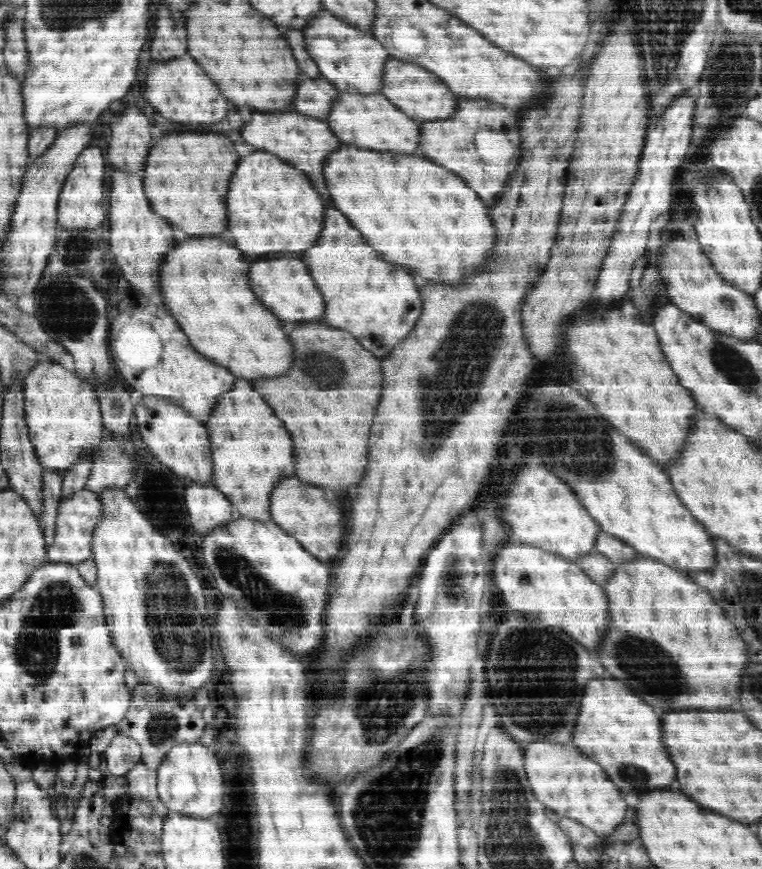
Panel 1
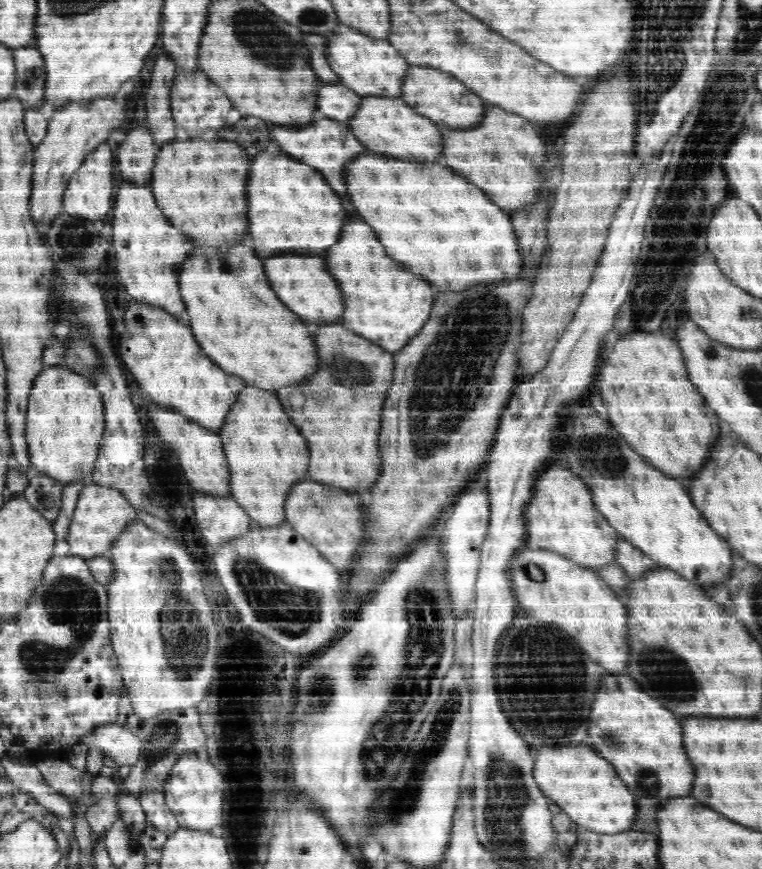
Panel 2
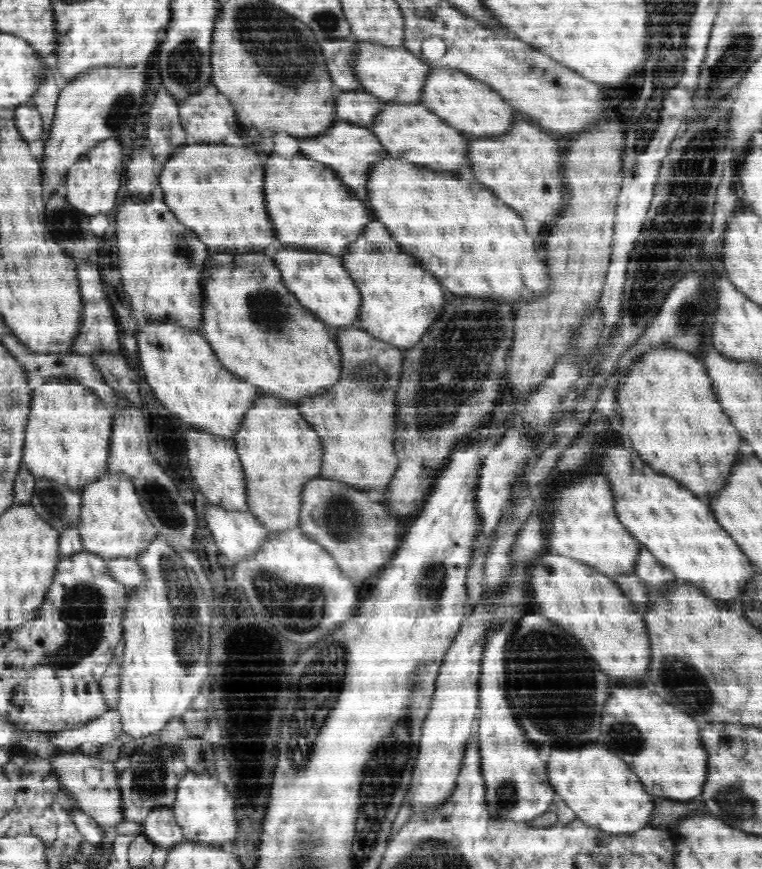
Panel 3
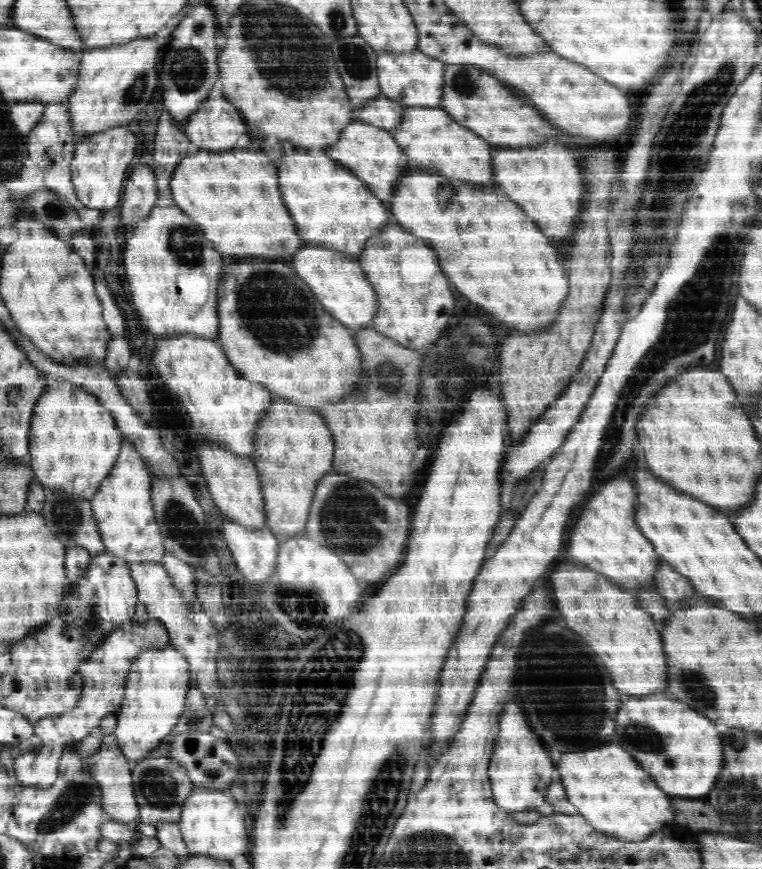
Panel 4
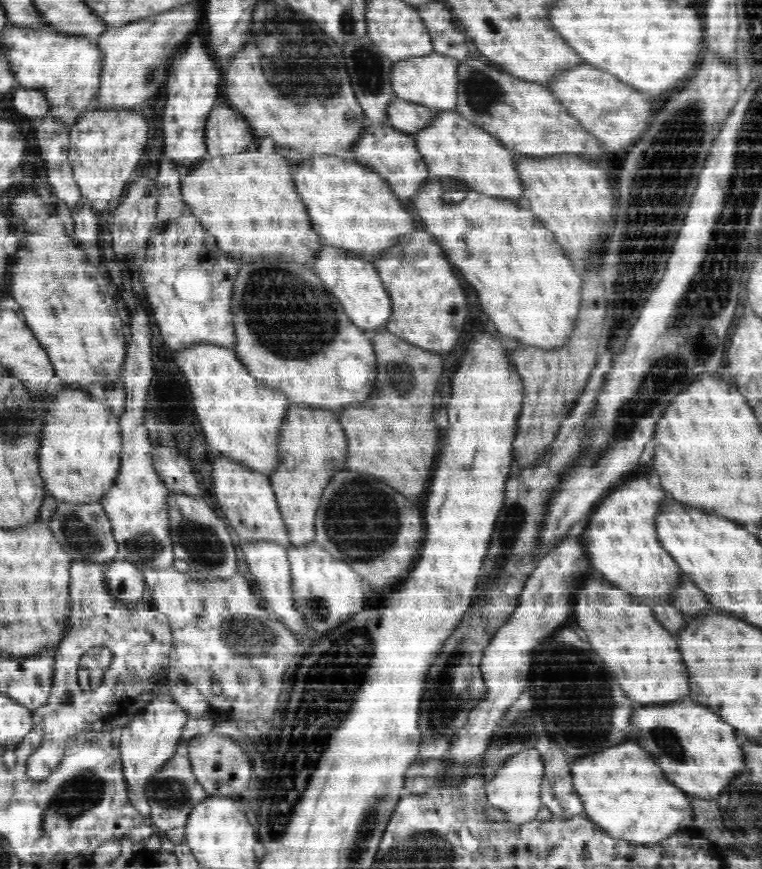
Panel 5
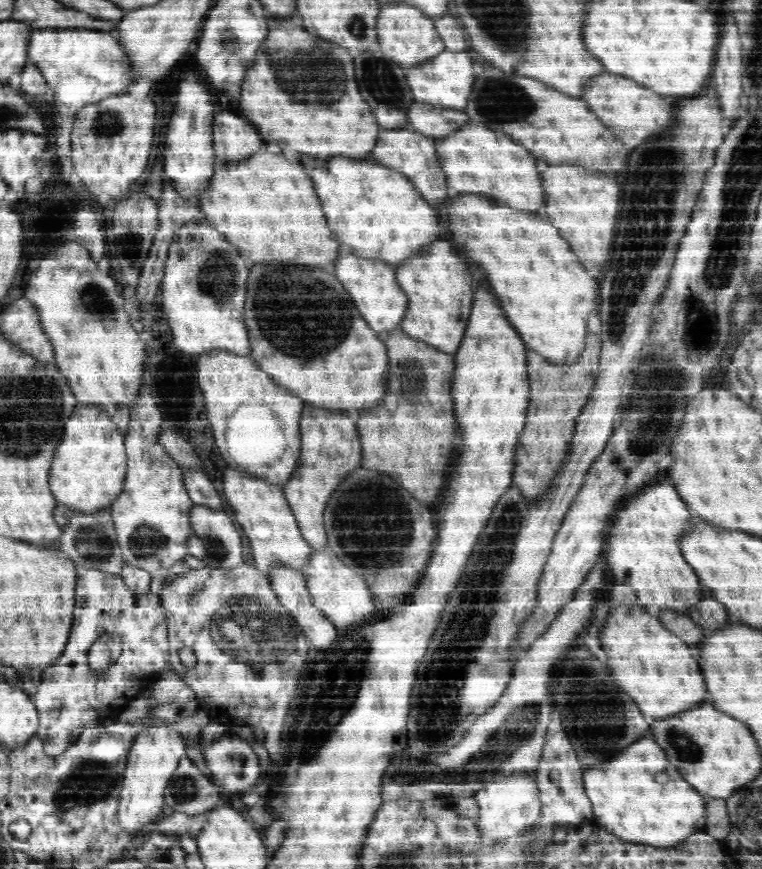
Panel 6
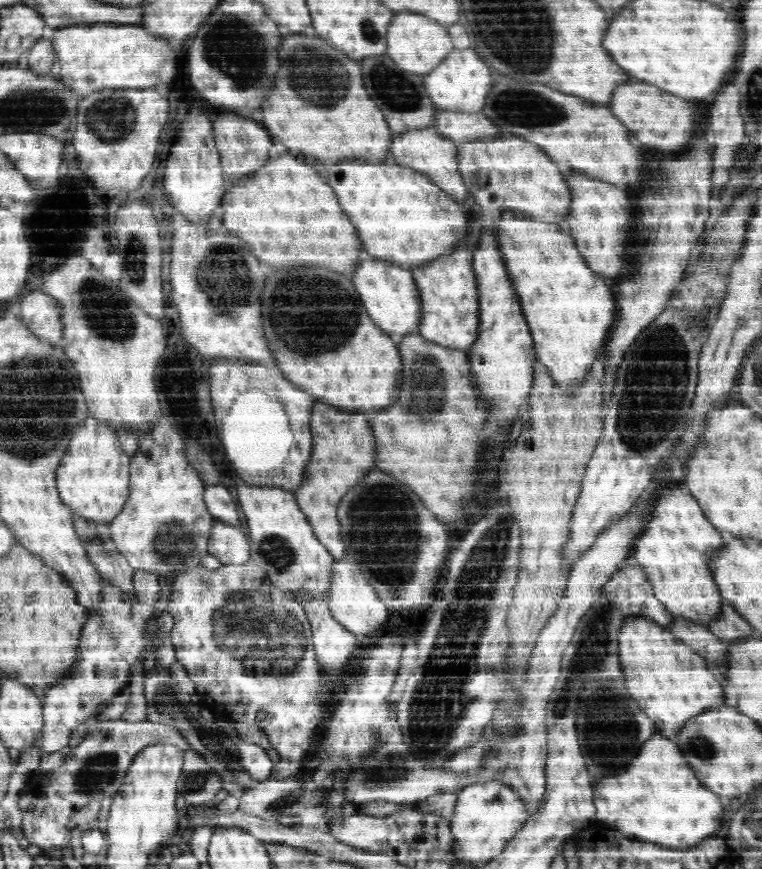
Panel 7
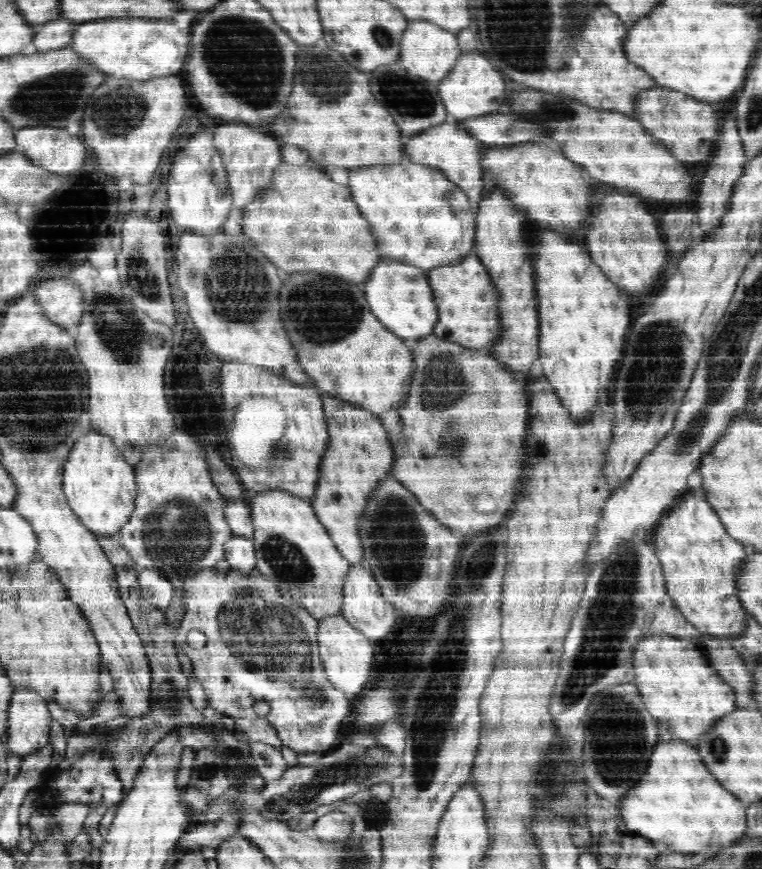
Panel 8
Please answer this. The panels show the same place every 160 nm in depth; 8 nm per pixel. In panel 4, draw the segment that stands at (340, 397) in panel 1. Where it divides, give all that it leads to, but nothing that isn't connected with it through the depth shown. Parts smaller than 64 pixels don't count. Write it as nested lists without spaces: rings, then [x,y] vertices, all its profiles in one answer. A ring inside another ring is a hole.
[[[368,326],[356,330],[356,344],[364,356],[364,380],[352,396],[344,395],[340,404],[320,407],[331,429],[336,448],[331,472],[370,480],[388,496],[400,498],[410,490],[410,462],[418,448],[416,440],[416,392],[420,394],[422,366],[418,350],[400,346]]]

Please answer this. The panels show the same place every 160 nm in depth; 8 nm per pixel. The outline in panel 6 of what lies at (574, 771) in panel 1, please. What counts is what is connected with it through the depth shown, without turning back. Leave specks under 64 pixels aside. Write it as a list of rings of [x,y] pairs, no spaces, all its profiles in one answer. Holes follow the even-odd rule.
[[[652,738],[630,744],[608,764],[586,768],[584,788],[592,802],[593,823],[630,843],[672,847],[704,826],[706,800],[678,774]]]

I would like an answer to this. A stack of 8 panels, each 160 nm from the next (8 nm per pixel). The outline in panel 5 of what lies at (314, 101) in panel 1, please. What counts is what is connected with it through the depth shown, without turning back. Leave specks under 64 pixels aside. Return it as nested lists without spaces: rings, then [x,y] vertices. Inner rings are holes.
[[[396,98],[389,102],[388,120],[384,123],[396,130],[414,134],[432,123],[437,112],[437,109]]]

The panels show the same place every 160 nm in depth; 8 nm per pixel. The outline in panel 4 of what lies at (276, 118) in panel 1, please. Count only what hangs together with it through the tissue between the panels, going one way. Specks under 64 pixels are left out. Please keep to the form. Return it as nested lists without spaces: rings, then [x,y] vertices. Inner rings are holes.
[[[352,120],[344,127],[342,138],[334,146],[322,150],[326,156],[350,169],[364,184],[368,184],[368,188],[372,188],[371,192],[376,192],[376,197],[380,200],[388,200],[392,196],[397,180],[410,167],[403,148],[396,144],[394,133],[362,121]]]

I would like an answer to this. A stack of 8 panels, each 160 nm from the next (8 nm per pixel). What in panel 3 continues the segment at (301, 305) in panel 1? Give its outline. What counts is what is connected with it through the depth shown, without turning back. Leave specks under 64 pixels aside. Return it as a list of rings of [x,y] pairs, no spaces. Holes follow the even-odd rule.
[[[278,250],[274,256],[276,264],[280,264],[280,273],[288,290],[308,308],[312,314],[320,316],[326,324],[348,328],[358,318],[360,312],[360,288],[342,266],[342,258],[318,252],[304,252],[304,250]]]

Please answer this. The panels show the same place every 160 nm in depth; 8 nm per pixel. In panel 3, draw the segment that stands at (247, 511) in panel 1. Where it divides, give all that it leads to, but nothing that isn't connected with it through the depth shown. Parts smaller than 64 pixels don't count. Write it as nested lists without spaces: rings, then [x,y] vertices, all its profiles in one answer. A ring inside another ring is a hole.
[[[270,395],[260,396],[243,416],[239,430],[234,436],[233,445],[239,453],[246,480],[247,511],[251,512],[269,532],[290,530],[299,524],[303,486],[319,476],[322,464],[322,448],[318,434],[308,426],[302,412],[294,404],[286,404],[287,399]]]

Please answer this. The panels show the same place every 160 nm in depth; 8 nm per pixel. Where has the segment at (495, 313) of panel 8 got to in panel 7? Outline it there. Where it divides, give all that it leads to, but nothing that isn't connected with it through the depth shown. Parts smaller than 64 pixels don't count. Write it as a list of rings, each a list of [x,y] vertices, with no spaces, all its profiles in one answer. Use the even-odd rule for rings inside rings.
[[[460,248],[452,256],[440,257],[414,270],[413,275],[420,289],[424,312],[422,325],[415,332],[450,348],[469,349],[478,340],[482,325],[480,286],[473,268],[472,252],[466,248]]]

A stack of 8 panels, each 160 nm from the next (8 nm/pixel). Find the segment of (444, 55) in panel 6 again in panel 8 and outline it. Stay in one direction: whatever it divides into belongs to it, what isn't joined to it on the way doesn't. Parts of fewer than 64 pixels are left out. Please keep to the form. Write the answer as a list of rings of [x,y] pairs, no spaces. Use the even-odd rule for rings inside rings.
[[[464,52],[451,75],[439,86],[439,93],[450,116],[458,120],[480,118],[486,114],[496,114],[506,104],[506,78],[486,56],[478,52]]]

